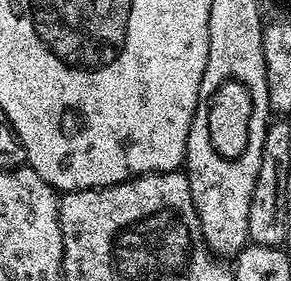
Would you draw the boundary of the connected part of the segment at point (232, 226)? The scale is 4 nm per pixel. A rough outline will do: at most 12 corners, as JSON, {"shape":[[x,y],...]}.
{"shape":[[207,101],[189,127],[185,172],[203,238],[220,258],[249,241],[261,171],[254,144],[221,159]]}

